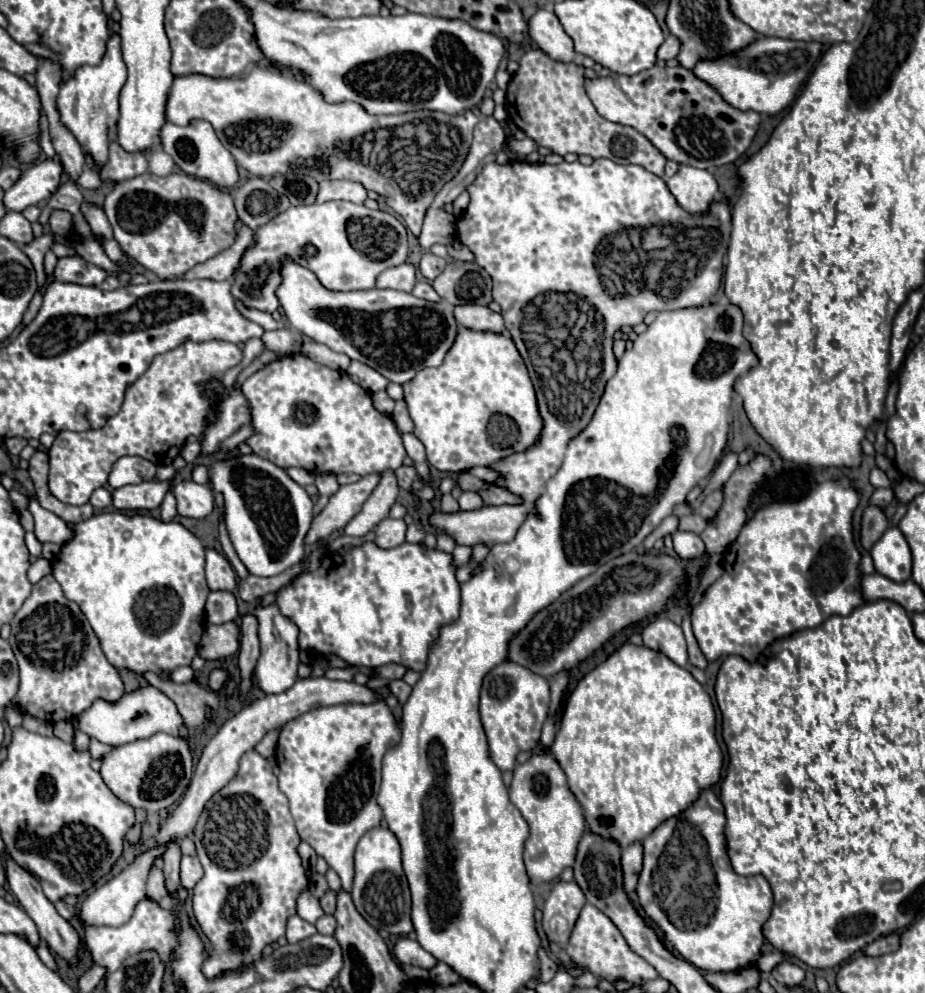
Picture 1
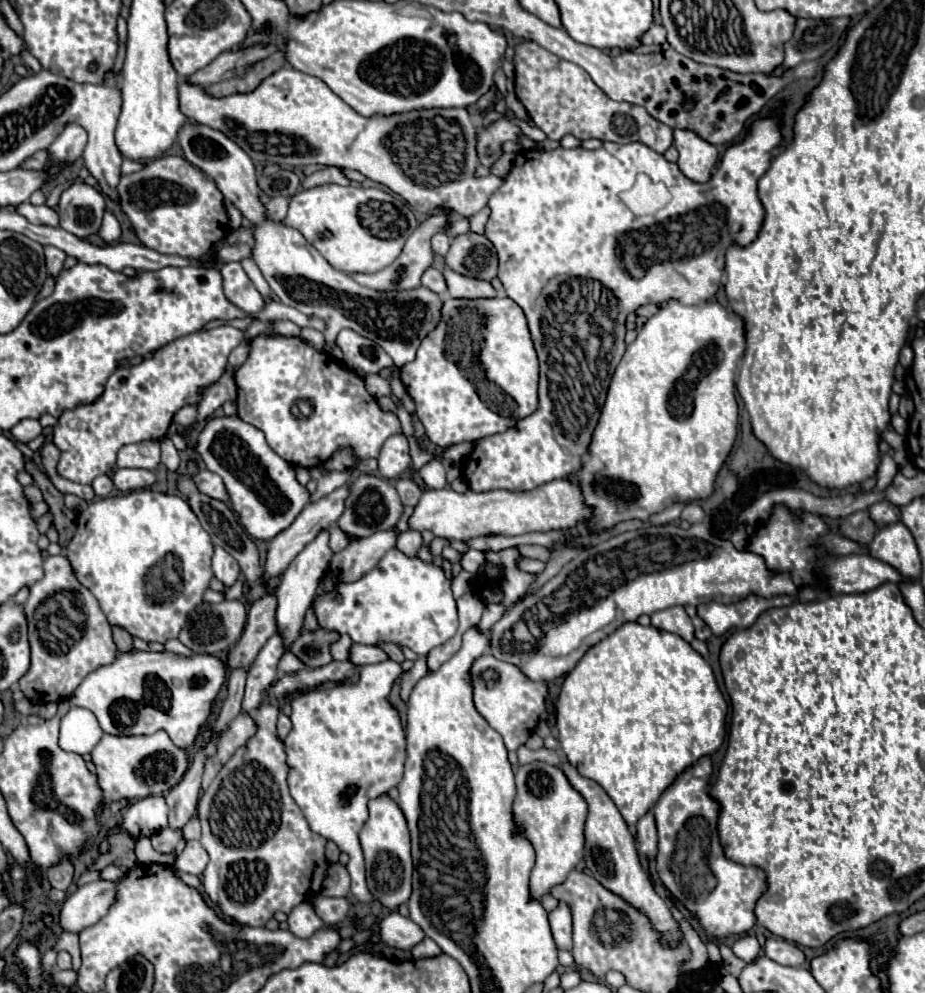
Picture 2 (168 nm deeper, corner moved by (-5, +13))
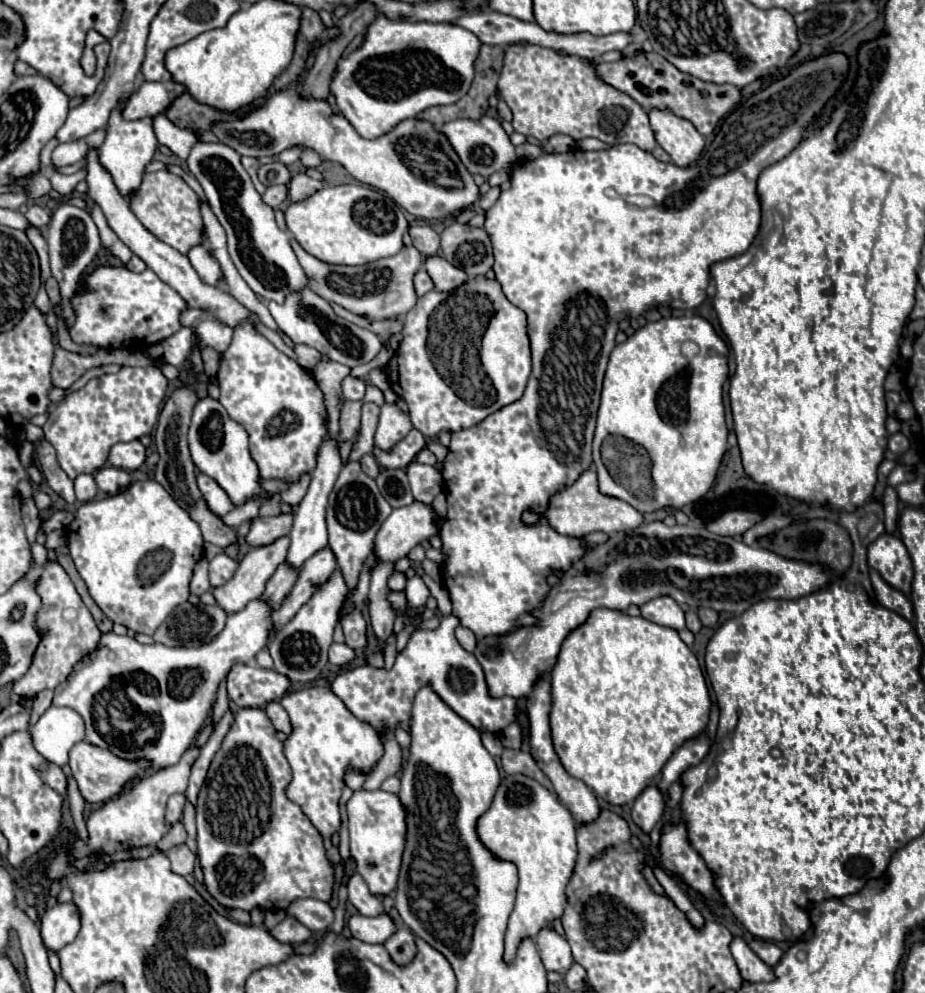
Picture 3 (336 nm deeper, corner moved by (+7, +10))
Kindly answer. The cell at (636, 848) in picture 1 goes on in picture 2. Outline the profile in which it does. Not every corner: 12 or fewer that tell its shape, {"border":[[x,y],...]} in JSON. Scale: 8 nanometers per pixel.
{"border":[[653,813],[637,823],[637,851],[649,863],[657,853]]}

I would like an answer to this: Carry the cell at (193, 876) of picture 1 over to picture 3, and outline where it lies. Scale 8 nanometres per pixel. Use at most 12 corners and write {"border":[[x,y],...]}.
{"border":[[187,844],[167,852],[171,870],[181,876],[193,874],[195,856]]}

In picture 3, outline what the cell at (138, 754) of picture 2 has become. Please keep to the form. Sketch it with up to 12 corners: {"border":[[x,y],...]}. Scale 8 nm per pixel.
{"border":[[77,742],[71,774],[87,802],[101,804],[149,768]]}

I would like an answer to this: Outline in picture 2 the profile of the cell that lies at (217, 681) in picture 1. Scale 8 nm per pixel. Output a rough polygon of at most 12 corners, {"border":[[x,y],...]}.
{"border":[[273,595],[251,605],[245,631],[227,655],[229,669],[249,669],[275,635]]}

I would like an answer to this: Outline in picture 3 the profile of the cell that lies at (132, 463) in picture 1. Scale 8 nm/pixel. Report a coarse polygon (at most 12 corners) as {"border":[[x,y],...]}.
{"border":[[139,440],[119,442],[109,452],[115,468],[137,470],[145,462]]}

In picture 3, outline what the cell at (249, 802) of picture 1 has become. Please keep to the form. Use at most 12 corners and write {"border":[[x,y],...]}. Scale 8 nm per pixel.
{"border":[[241,708],[199,792],[225,908],[329,902],[335,864],[285,794],[263,708]]}

